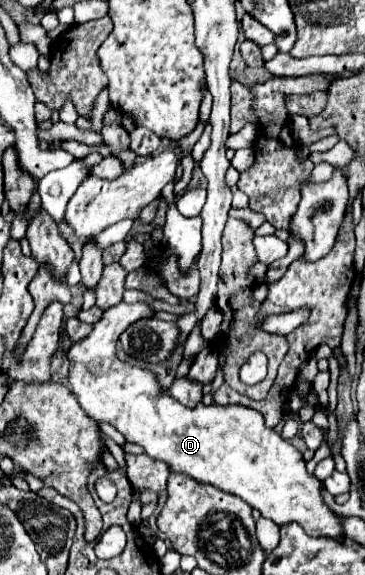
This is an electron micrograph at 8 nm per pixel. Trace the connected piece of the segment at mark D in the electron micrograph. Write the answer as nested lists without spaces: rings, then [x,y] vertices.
[[[140,301],[140,303],[118,303],[104,311],[100,321],[94,325],[90,337],[86,337],[82,343],[74,343],[68,351],[70,361],[70,391],[76,395],[80,407],[86,411],[88,417],[96,421],[106,421],[114,425],[130,443],[138,443],[146,449],[146,453],[152,459],[160,459],[170,465],[170,471],[174,473],[186,473],[192,475],[200,483],[210,483],[218,487],[220,491],[238,495],[244,499],[250,507],[258,509],[262,517],[272,519],[276,525],[288,525],[298,523],[304,527],[306,533],[312,537],[332,537],[336,541],[344,541],[344,527],[342,519],[324,503],[322,499],[322,483],[316,475],[306,471],[306,463],[302,459],[302,453],[284,441],[274,429],[268,429],[264,425],[262,413],[242,407],[242,405],[204,405],[198,403],[198,407],[188,409],[174,401],[172,397],[164,395],[160,391],[158,379],[154,373],[134,367],[126,361],[120,361],[116,357],[116,341],[124,333],[126,327],[136,323],[138,319],[148,319],[156,311]]]

